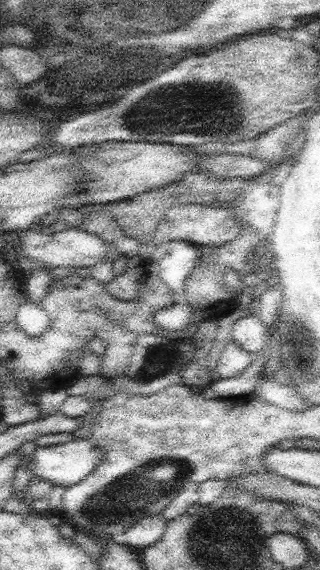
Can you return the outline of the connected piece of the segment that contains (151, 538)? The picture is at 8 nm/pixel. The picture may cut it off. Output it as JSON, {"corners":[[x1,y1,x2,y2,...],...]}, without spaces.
{"corners":[[162,514,146,517,131,525,122,535,121,540,133,547,133,549,144,549,157,543,166,532,167,519]]}

